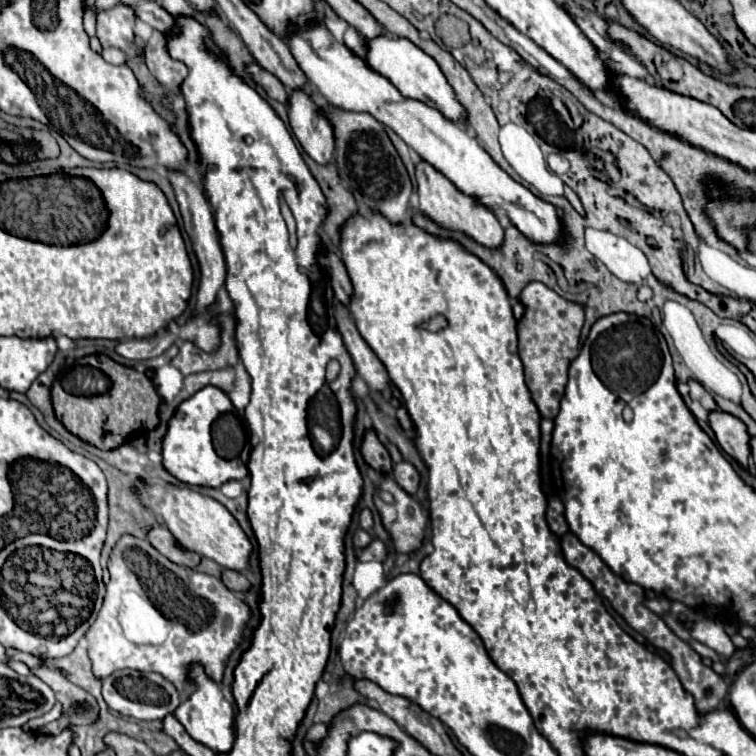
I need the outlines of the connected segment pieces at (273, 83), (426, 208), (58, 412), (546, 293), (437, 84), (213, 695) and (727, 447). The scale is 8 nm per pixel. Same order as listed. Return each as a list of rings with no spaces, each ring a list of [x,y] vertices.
[[[255,61],[247,63],[247,65],[245,65],[245,71],[253,77],[255,83],[259,83],[259,85],[265,89],[265,93],[267,93],[271,99],[277,99],[277,101],[281,101],[281,103],[287,103],[287,97],[289,97],[289,95],[287,95],[283,83],[281,83],[275,75],[271,75],[271,73],[265,71],[265,69],[261,69]]]
[[[423,159],[417,161],[417,165],[415,165],[415,177],[417,177],[417,195],[419,195],[421,211],[425,215],[429,215],[433,221],[437,221],[439,225],[443,225],[447,229],[463,231],[465,235],[473,237],[475,241],[481,241],[481,245],[485,245],[485,247],[501,245],[503,227],[497,221],[497,217],[489,211],[489,207],[479,203],[477,197],[471,197],[471,195],[465,195],[463,191],[459,191],[443,173],[439,173],[433,165],[429,165]]]
[[[89,355],[87,359],[95,361],[97,367],[111,379],[111,389],[97,397],[73,397],[65,393],[59,387],[59,383],[55,383],[51,387],[53,411],[55,411],[55,417],[65,425],[65,429],[99,449],[115,449],[129,435],[147,433],[155,429],[159,423],[159,415],[157,415],[159,395],[151,379],[145,373],[125,367],[107,355]]]
[[[541,281],[527,283],[519,299],[525,307],[525,313],[517,325],[519,357],[525,367],[525,383],[541,417],[553,419],[557,417],[559,403],[565,395],[569,365],[579,355],[579,333],[585,313],[581,305],[573,305]]]
[[[385,33],[377,35],[373,39],[365,39],[365,43],[367,43],[365,59],[373,71],[377,71],[383,77],[387,77],[389,81],[393,81],[393,85],[397,85],[397,89],[405,97],[413,97],[417,101],[423,101],[429,107],[445,113],[445,117],[449,117],[451,121],[461,123],[461,117],[465,117],[465,109],[461,109],[461,105],[457,105],[457,99],[453,97],[453,89],[449,89],[449,83],[445,81],[443,71],[439,69],[439,65],[435,63],[435,59],[431,55],[421,51],[417,45],[413,45],[405,37],[391,39]]]
[[[199,665],[191,667],[191,679],[193,679],[195,687],[189,693],[189,699],[179,705],[175,717],[181,721],[185,731],[197,743],[209,747],[215,753],[229,753],[233,747],[233,741],[235,741],[235,715],[237,715],[235,705],[223,699],[219,687],[213,681],[209,681],[209,677],[205,677],[205,673]]]
[[[713,411],[709,413],[709,423],[711,429],[715,431],[715,437],[721,445],[721,449],[735,459],[743,469],[749,467],[749,455],[751,455],[751,445],[749,445],[749,433],[743,421],[737,421],[737,417],[729,417],[729,413]]]

